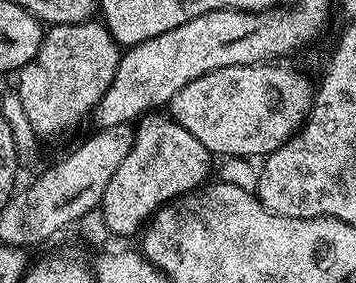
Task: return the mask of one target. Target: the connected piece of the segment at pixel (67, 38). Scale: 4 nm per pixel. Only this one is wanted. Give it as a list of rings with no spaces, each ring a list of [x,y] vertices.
[[[99,20],[53,26],[44,33],[37,56],[17,74],[19,99],[40,139],[55,138],[81,125],[83,117],[94,111],[117,72],[118,44],[116,35]]]

